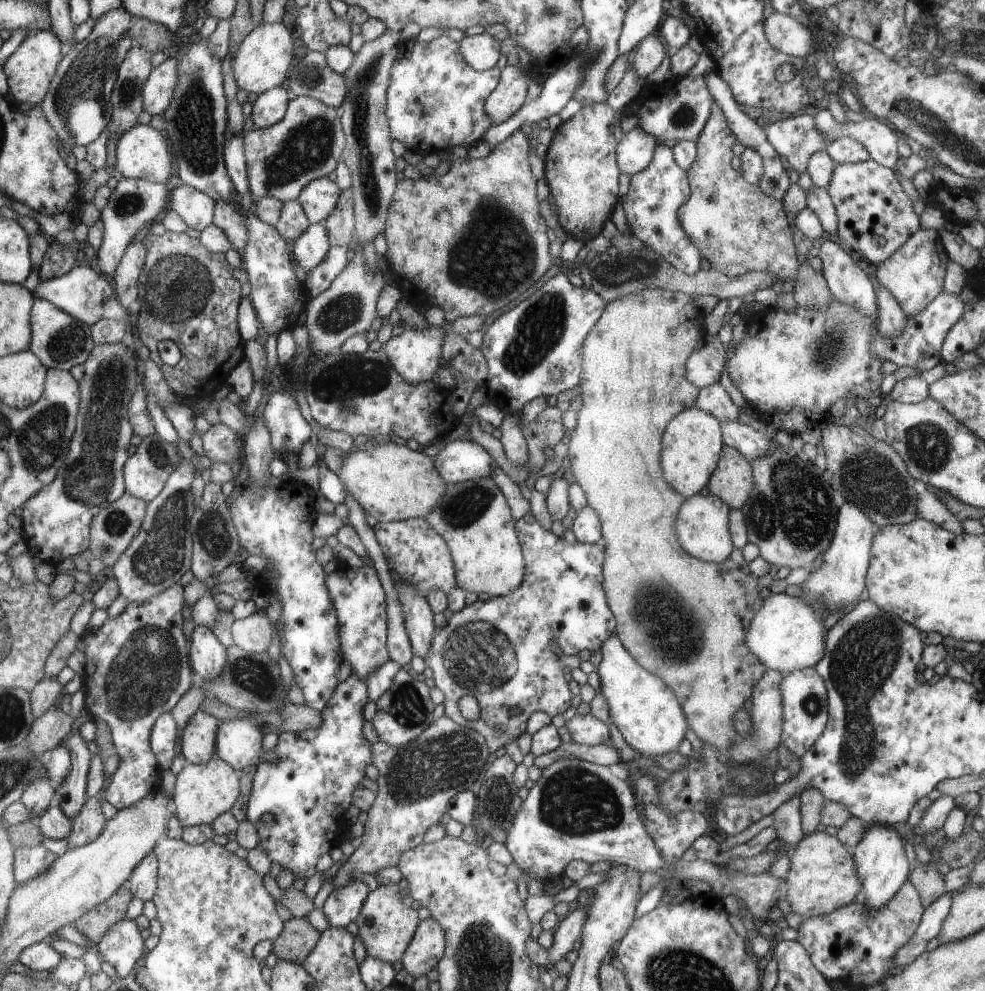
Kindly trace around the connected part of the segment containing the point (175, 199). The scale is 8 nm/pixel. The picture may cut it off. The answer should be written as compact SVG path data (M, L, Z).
M181 185L170 192L168 209L177 212L188 227L203 231L213 224L216 201L201 189Z

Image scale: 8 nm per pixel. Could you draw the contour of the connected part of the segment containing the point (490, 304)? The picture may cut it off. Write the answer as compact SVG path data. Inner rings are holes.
M521 129L515 130L506 140L497 144L491 153L485 159L461 159L454 160L450 170L439 177L421 177L419 180L403 179L396 187L392 202L390 203L387 219L383 228L387 242L387 253L384 254L388 264L394 274L398 274L402 280L408 280L418 292L422 292L422 302L424 305L433 304L439 306L444 314L446 322L451 323L458 317L467 317L470 315L482 315L487 317L488 314L495 310L504 308L508 302L516 300L524 290L528 290L534 282L538 282L544 272L552 266L552 256L548 252L548 236L546 236L546 223L540 216L538 210L538 198L536 198L536 177L532 174L529 152L531 143L528 142L526 134Z

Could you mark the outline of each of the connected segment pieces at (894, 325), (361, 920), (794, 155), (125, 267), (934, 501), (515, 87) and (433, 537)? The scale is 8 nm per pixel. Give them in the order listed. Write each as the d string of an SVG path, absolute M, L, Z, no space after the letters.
M879 285L877 307L880 312L879 332L885 337L898 336L908 323L908 316L897 298L884 286Z
M398 883L378 885L378 888L365 900L357 916L359 936L362 938L367 954L393 964L400 960L413 940L414 930L418 926L418 912L410 906L404 906Z
M804 111L798 115L791 115L789 118L781 119L771 125L764 126L763 131L778 151L778 154L796 170L806 172L809 158L818 151L826 151L831 142L820 132L815 125L815 118L807 115Z
M153 222L150 224L150 226L148 226L146 231L139 235L136 240L130 242L130 244L126 247L125 257L123 258L121 265L118 267L118 270L115 272L114 285L119 299L122 301L122 304L127 308L127 310L134 310L138 302L137 280L140 276L142 267L144 266L147 253L146 244L144 244L144 238L150 234L161 235L166 231L167 230L162 222Z
M926 490L917 495L916 506L918 519L933 522L955 534L965 532L962 521L959 521L933 492Z
M507 65L502 70L501 83L485 102L485 111L492 124L499 125L524 107L528 82L522 74L521 66Z
M414 517L403 521L379 522L374 527L375 535L385 554L388 568L396 570L404 582L409 582L419 593L427 595L433 590L444 591L447 595L457 586L457 567L453 561L452 549L425 518Z

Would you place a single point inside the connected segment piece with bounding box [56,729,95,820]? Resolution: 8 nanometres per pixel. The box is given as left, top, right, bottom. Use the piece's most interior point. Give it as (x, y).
(72, 796)

